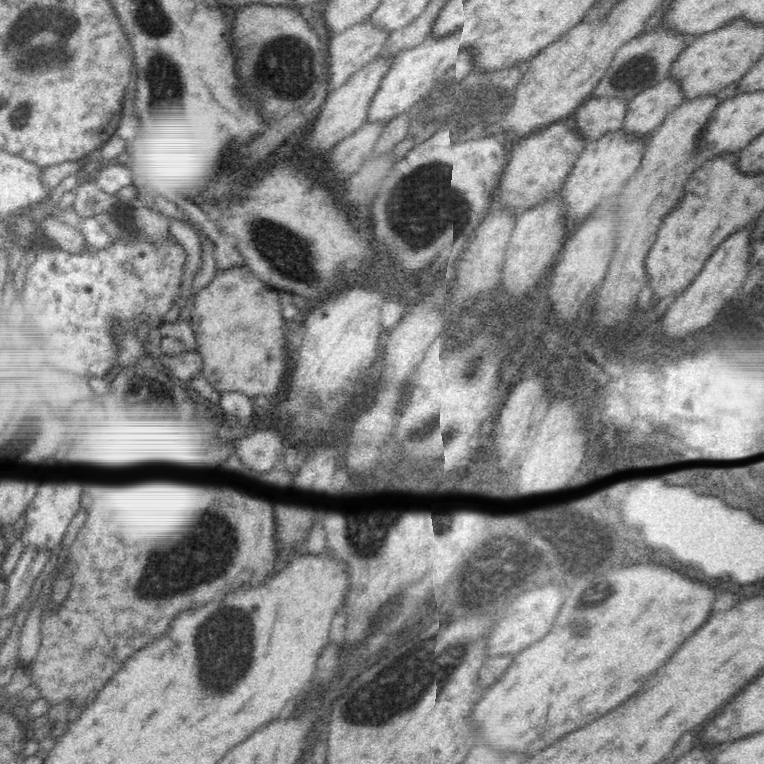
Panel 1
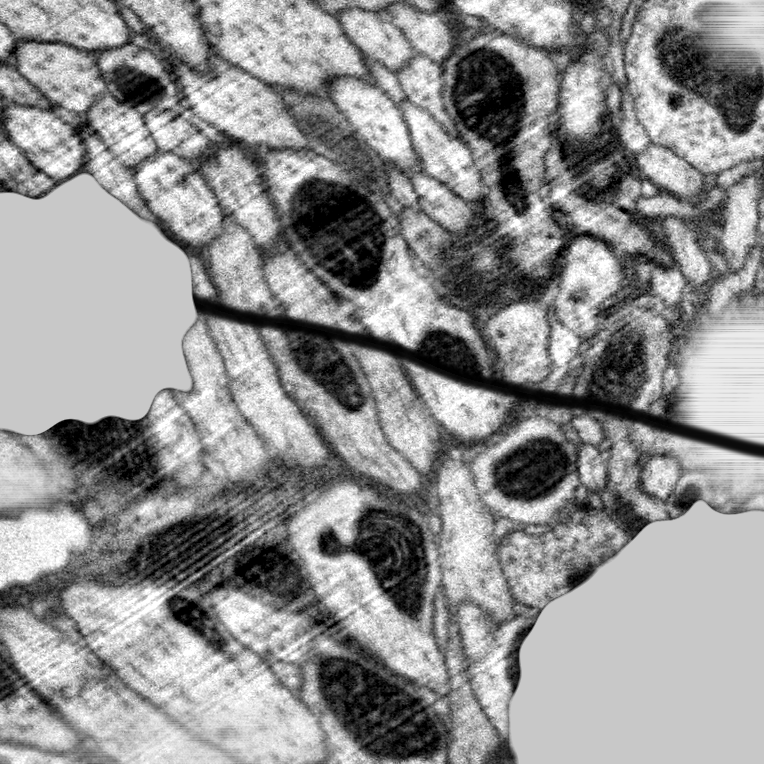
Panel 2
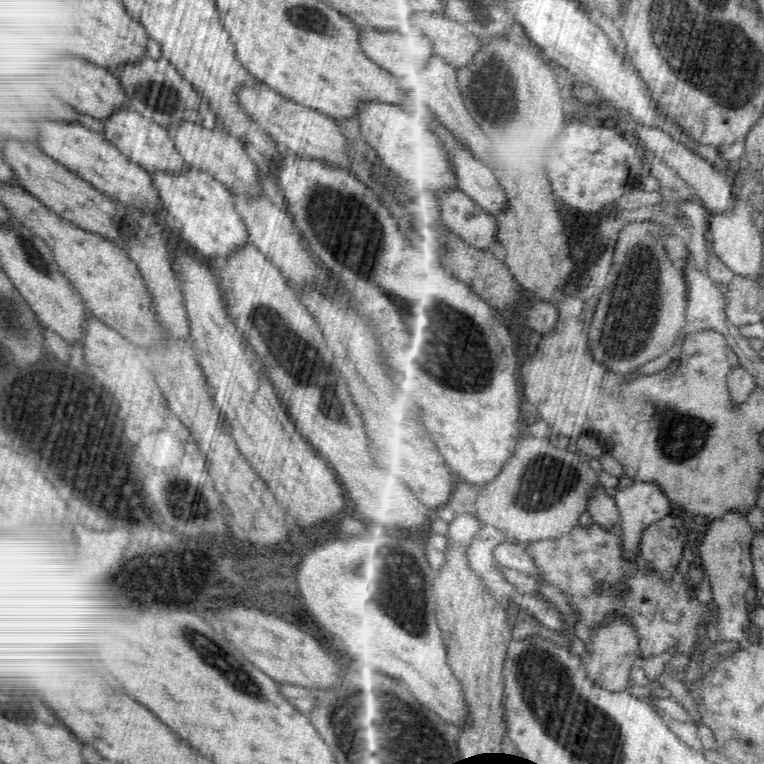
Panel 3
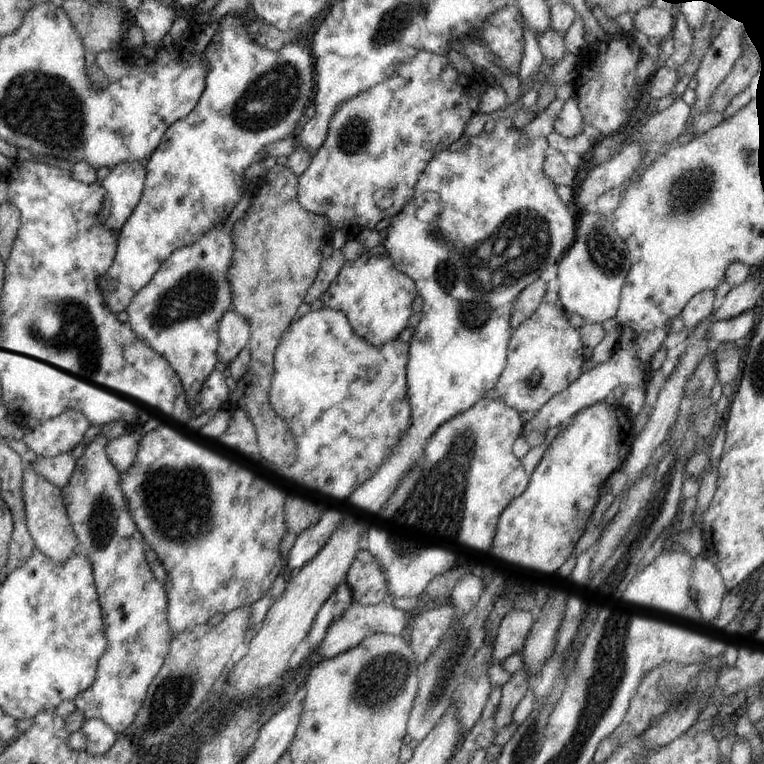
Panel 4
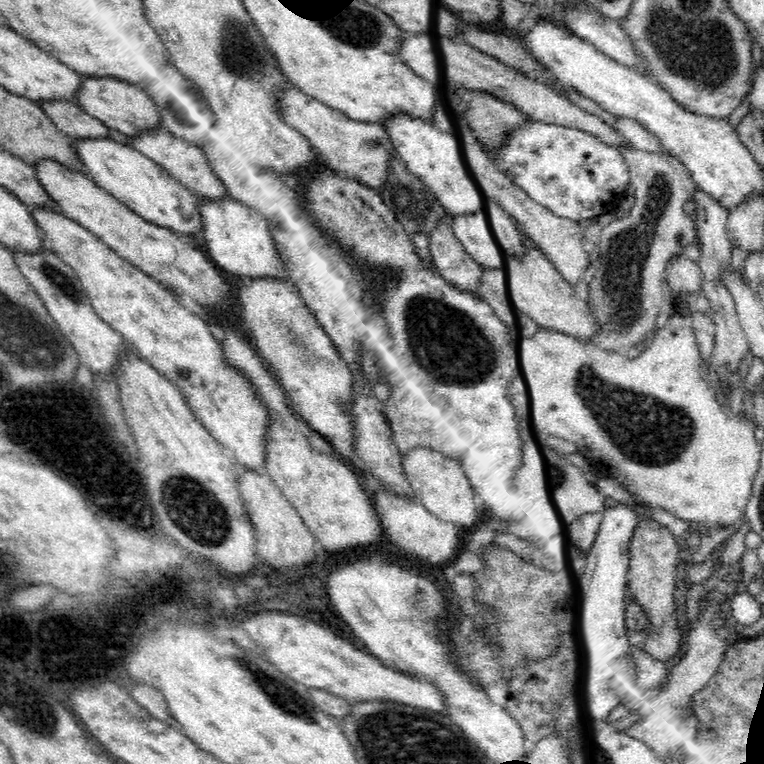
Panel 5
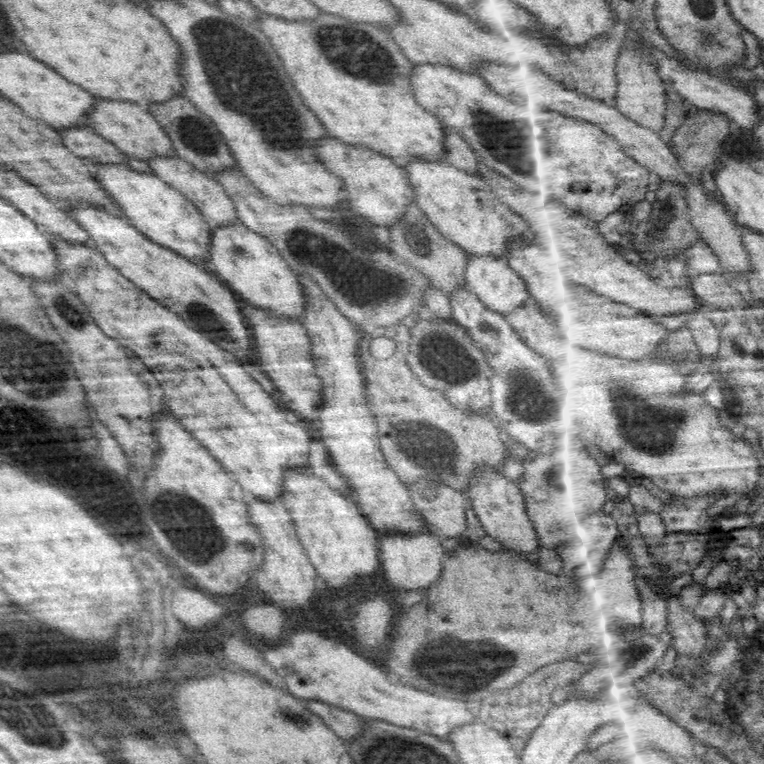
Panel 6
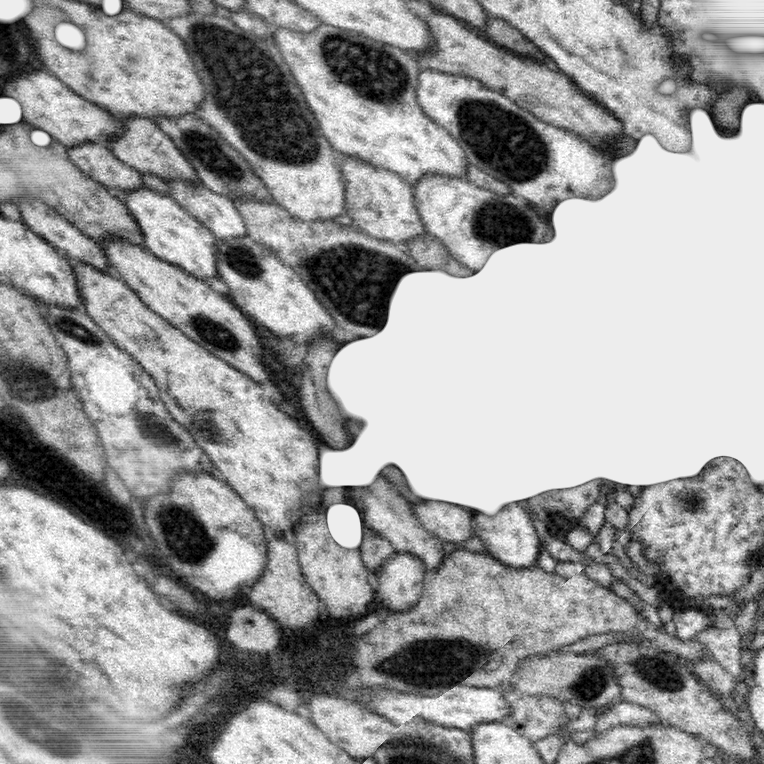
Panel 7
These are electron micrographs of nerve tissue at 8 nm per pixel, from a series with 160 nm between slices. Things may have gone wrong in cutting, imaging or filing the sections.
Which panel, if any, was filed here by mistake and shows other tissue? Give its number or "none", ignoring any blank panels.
4

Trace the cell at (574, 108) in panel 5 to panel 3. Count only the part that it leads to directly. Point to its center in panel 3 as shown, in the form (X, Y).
(451, 40)

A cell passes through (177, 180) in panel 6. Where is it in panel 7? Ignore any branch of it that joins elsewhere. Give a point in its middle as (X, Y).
(219, 215)

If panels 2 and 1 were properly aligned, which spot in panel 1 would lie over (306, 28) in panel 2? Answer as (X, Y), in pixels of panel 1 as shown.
(455, 12)

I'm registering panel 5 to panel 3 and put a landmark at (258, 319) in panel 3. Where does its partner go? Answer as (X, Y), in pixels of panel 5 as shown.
(268, 317)

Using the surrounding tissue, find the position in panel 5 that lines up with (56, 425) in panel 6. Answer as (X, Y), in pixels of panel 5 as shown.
(61, 422)

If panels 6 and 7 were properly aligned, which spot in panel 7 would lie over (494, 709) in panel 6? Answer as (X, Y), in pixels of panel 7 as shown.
(499, 694)

